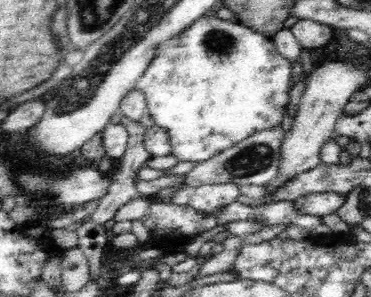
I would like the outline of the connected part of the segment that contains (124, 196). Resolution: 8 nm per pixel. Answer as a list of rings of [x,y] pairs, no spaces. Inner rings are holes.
[[[119,113],[116,120],[127,128],[130,138],[125,153],[116,163],[118,168],[111,186],[108,187],[108,193],[99,199],[97,209],[89,215],[93,222],[102,226],[109,219],[113,219],[114,213],[123,204],[140,197],[136,188],[137,172],[151,158],[144,144],[146,127],[139,121],[129,121]]]

